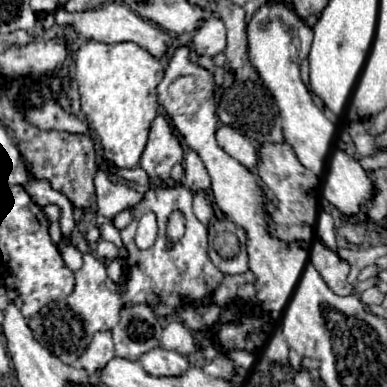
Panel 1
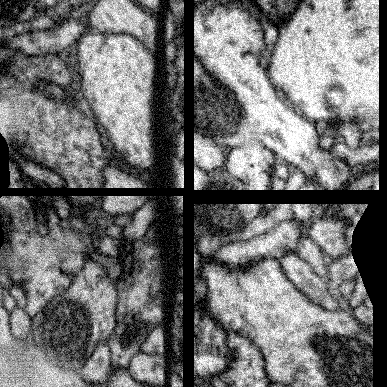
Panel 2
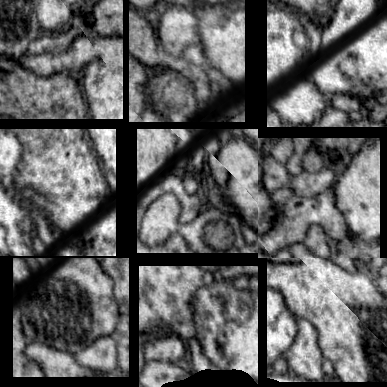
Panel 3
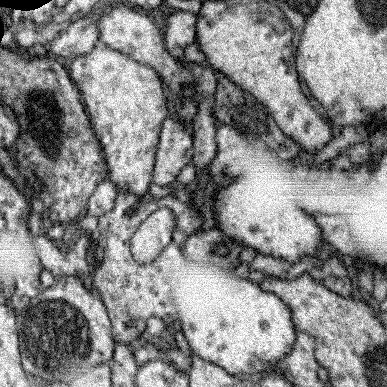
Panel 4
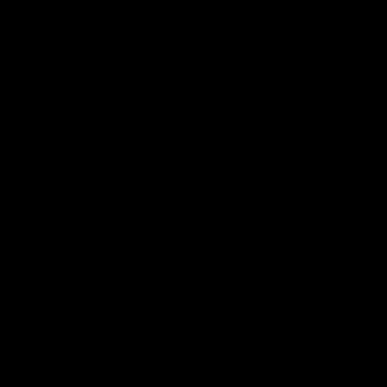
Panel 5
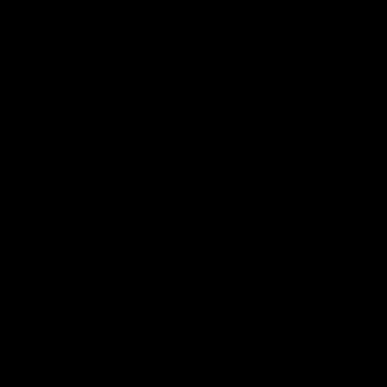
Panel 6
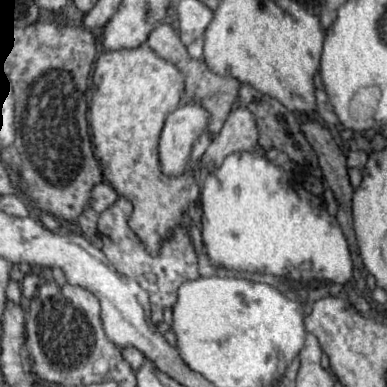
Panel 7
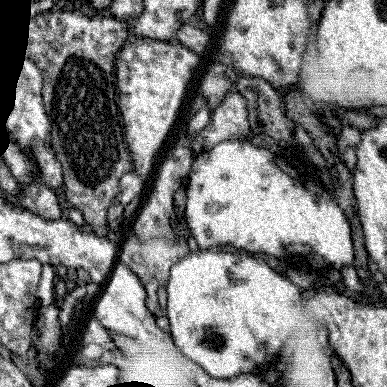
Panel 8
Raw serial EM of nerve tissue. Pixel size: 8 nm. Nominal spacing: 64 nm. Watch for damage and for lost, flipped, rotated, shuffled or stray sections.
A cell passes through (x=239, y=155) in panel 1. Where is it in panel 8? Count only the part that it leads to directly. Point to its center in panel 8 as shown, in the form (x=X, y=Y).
(x=229, y=121)

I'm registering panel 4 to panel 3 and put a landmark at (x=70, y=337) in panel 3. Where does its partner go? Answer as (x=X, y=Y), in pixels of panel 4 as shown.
(x=68, y=360)

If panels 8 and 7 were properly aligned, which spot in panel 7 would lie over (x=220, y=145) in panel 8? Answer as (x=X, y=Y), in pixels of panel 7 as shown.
(x=227, y=158)

